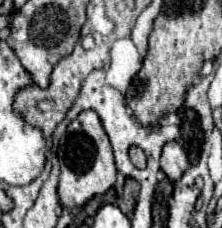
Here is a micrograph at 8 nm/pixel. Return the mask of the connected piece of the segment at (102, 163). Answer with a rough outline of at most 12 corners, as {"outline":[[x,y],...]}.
{"outline":[[80,112],[58,150],[62,208],[116,182],[98,114]]}

